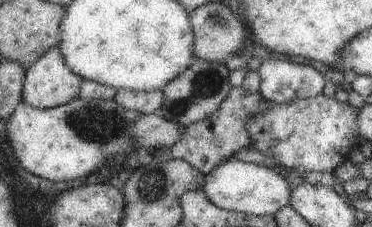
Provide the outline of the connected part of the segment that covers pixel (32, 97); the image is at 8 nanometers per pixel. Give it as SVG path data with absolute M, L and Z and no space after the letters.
M61 47L51 48L27 69L24 102L41 109L62 106L79 97L84 81L65 62Z

